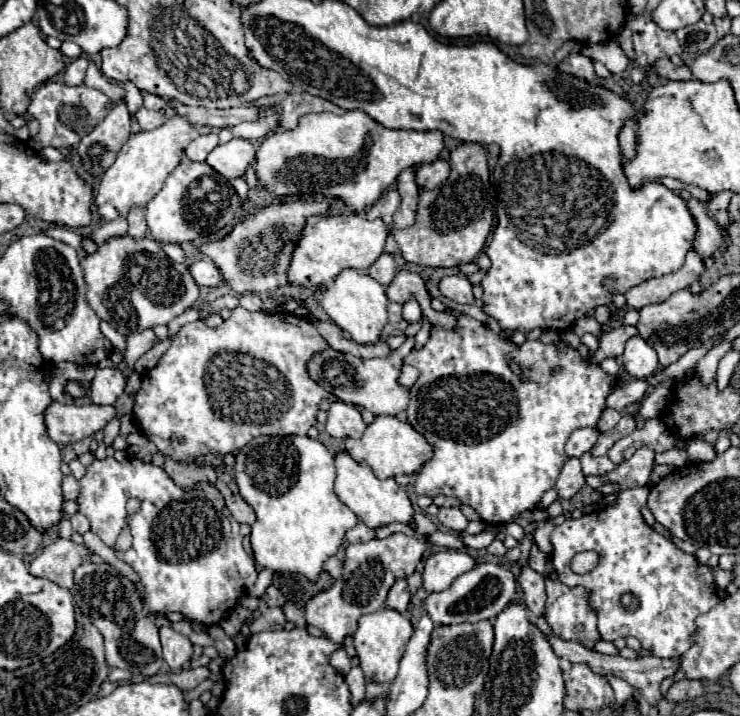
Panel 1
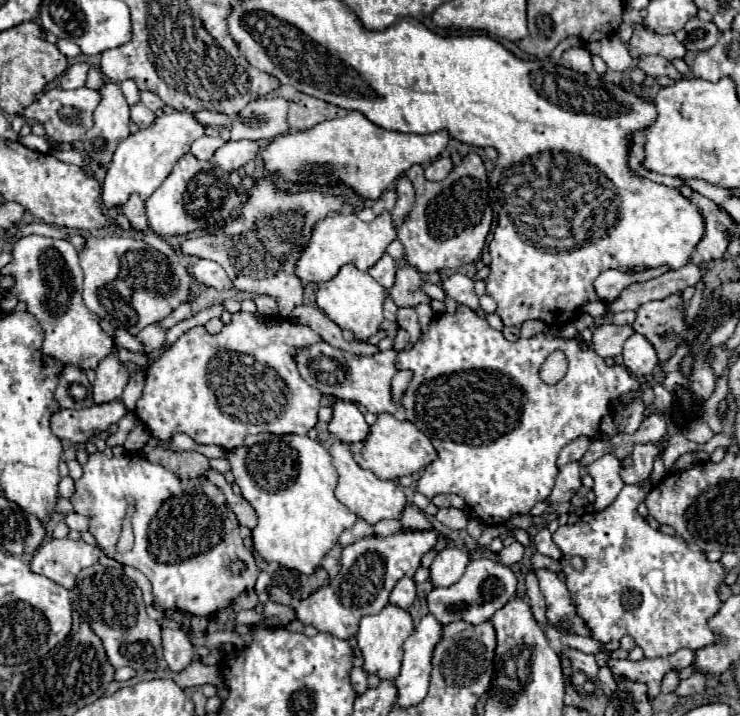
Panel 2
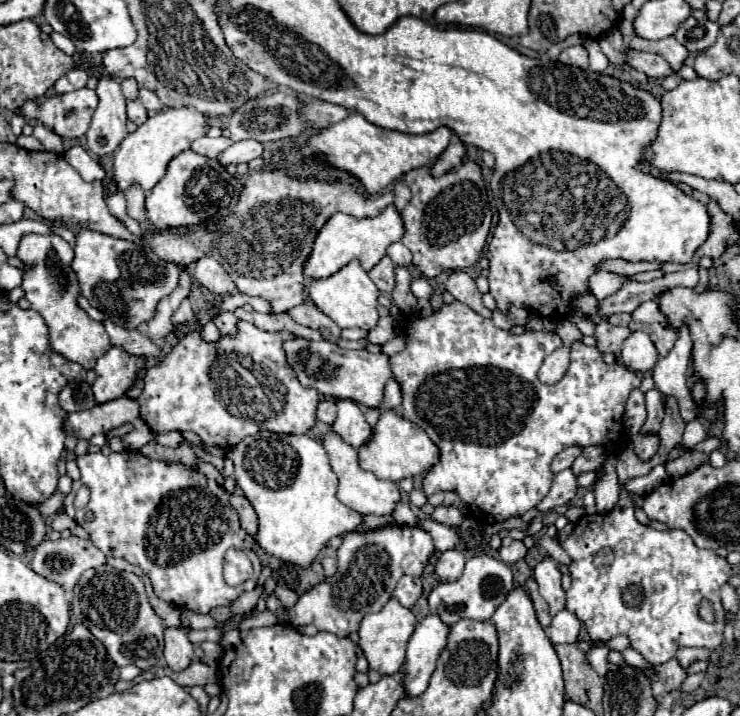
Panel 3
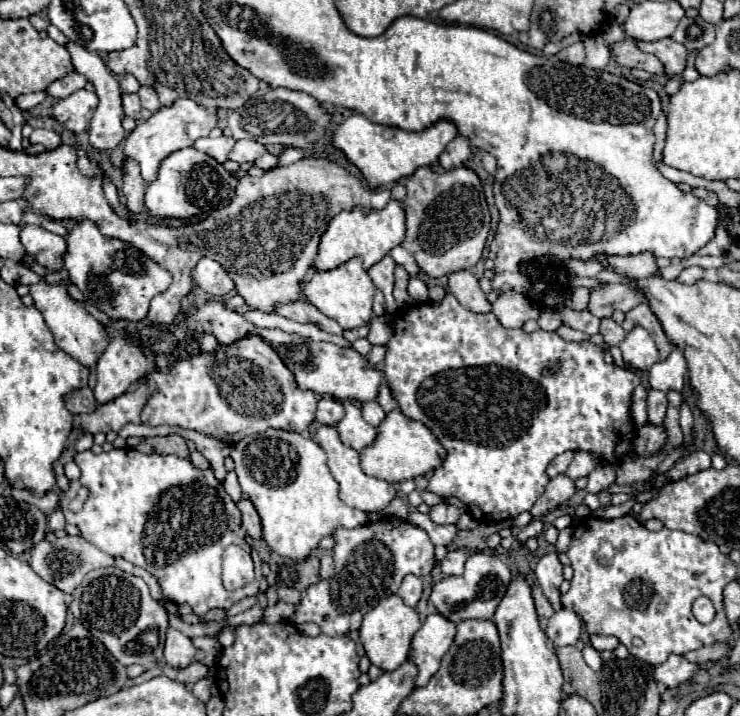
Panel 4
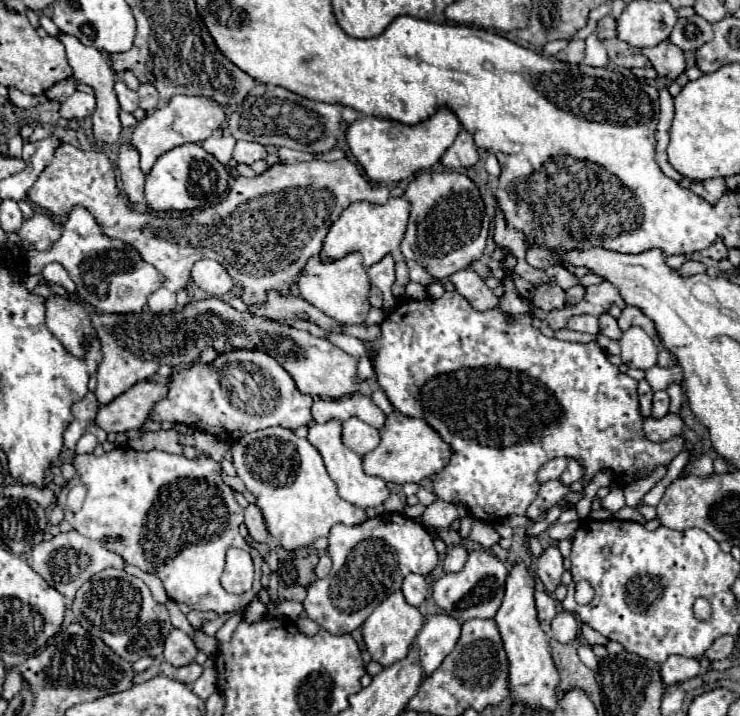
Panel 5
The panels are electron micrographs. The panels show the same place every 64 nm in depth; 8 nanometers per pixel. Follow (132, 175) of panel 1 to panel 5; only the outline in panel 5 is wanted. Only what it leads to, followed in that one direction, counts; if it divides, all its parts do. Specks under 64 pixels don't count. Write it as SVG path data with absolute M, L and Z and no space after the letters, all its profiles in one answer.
M174 96L166 106L160 106L156 112L148 114L132 132L130 144L140 154L140 168L144 174L152 170L156 160L166 154L168 150L190 144L190 142L202 142L206 140L220 124L224 122L224 108L208 98L196 98L196 96Z

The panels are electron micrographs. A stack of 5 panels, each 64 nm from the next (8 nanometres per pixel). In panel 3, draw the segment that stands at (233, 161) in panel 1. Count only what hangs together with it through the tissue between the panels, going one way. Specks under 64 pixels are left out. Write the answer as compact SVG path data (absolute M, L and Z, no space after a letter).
M240 140L228 146L224 152L220 152L218 162L222 166L228 164L240 164L240 162L250 162L262 154L262 144L258 140Z

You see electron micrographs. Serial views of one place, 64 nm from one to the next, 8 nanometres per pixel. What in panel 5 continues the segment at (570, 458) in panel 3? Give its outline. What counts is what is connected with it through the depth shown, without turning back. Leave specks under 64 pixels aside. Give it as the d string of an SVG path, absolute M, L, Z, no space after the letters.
M552 458L548 464L542 466L542 470L538 472L538 480L540 482L548 482L548 480L554 480L554 478L560 478L560 474L564 472L568 460L566 458Z

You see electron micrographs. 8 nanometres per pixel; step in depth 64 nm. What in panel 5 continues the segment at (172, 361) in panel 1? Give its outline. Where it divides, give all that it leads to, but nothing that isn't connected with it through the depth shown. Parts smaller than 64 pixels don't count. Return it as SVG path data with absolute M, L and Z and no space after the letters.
M264 350L220 352L212 364L190 364L172 374L168 394L154 404L150 420L192 426L224 440L244 436L270 426L296 430L312 422L312 396L302 394L292 376Z

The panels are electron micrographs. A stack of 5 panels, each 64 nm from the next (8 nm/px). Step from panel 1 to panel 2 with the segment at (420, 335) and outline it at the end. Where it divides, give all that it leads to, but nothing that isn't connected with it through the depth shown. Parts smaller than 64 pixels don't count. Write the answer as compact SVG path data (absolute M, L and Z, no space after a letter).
M419 304L416 306L416 312L419 318L421 333L424 334L427 331L428 324L434 316L434 312L431 306L427 304Z

